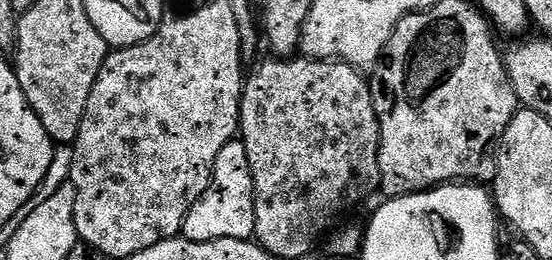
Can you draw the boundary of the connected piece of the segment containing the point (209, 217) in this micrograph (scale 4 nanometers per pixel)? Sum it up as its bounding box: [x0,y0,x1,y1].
[181,139,255,243]

